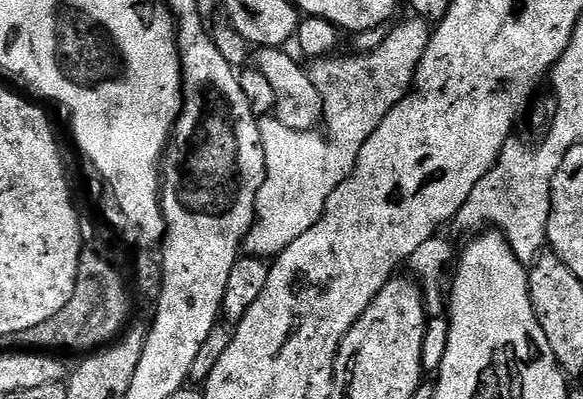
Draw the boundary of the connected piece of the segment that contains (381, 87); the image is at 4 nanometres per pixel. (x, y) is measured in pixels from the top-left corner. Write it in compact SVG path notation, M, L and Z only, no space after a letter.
M412 16L410 20L404 25L397 26L391 34L388 32L380 45L371 52L364 52L362 55L356 55L357 57L332 55L310 62L309 72L313 79L313 87L317 87L323 100L323 121L325 129L327 125L327 141L319 131L309 133L293 131L280 121L260 120L259 130L265 147L267 178L257 197L255 208L257 224L251 228L251 233L247 236L246 256L274 259L287 250L295 239L301 239L301 235L305 235L309 227L318 223L323 217L327 201L333 195L333 191L355 170L357 155L365 139L369 139L369 135L377 131L385 115L389 115L389 111L393 111L393 107L397 107L397 103L401 103L404 95L411 91L421 59L431 42L433 29L428 22L419 17Z

